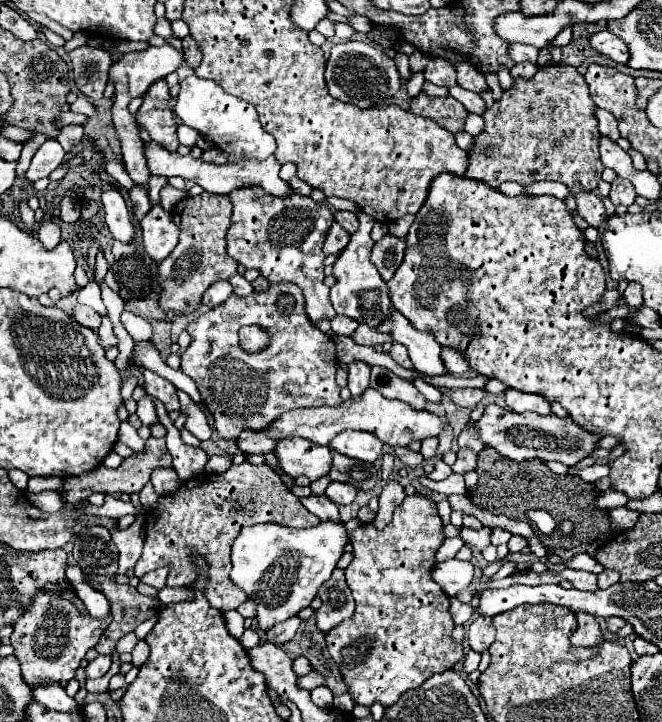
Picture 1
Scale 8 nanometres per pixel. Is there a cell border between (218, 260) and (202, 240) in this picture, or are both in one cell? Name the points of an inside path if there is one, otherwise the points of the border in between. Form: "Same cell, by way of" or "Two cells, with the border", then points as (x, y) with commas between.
Same cell, by way of (206, 252)

